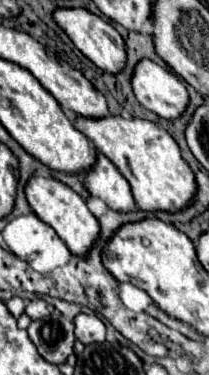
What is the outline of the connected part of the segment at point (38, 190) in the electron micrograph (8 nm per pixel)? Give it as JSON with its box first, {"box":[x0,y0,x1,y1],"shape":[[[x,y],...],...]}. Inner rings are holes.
{"box":[26,174,100,258],"shape":[[[36,174],[26,184],[26,198],[28,198],[32,212],[42,222],[46,222],[50,228],[56,230],[56,234],[66,242],[66,246],[72,250],[72,254],[76,254],[80,258],[88,256],[90,248],[96,244],[96,240],[100,236],[100,224],[94,218],[94,214],[88,210],[86,200],[82,196],[78,196],[72,188],[64,186],[62,182],[58,182],[54,178],[46,180]]]}

